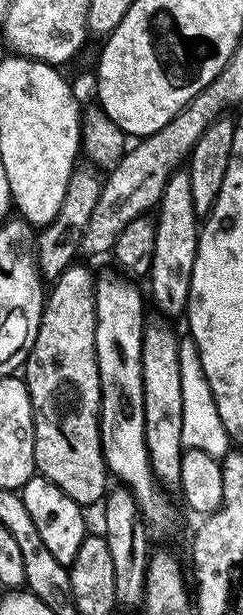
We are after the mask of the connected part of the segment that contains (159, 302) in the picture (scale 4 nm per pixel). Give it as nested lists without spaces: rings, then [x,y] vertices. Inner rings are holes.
[[[179,168],[172,177],[164,184],[162,195],[156,207],[156,217],[154,218],[154,227],[156,228],[156,248],[152,248],[152,264],[150,265],[150,272],[148,275],[148,283],[150,282],[150,294],[148,290],[148,298],[154,301],[154,306],[159,315],[165,316],[167,319],[175,320],[181,319],[186,313],[186,305],[190,299],[190,289],[192,288],[192,268],[196,264],[196,248],[198,247],[198,231],[200,229],[200,216],[194,208],[192,208],[192,180],[190,179],[189,169]]]

